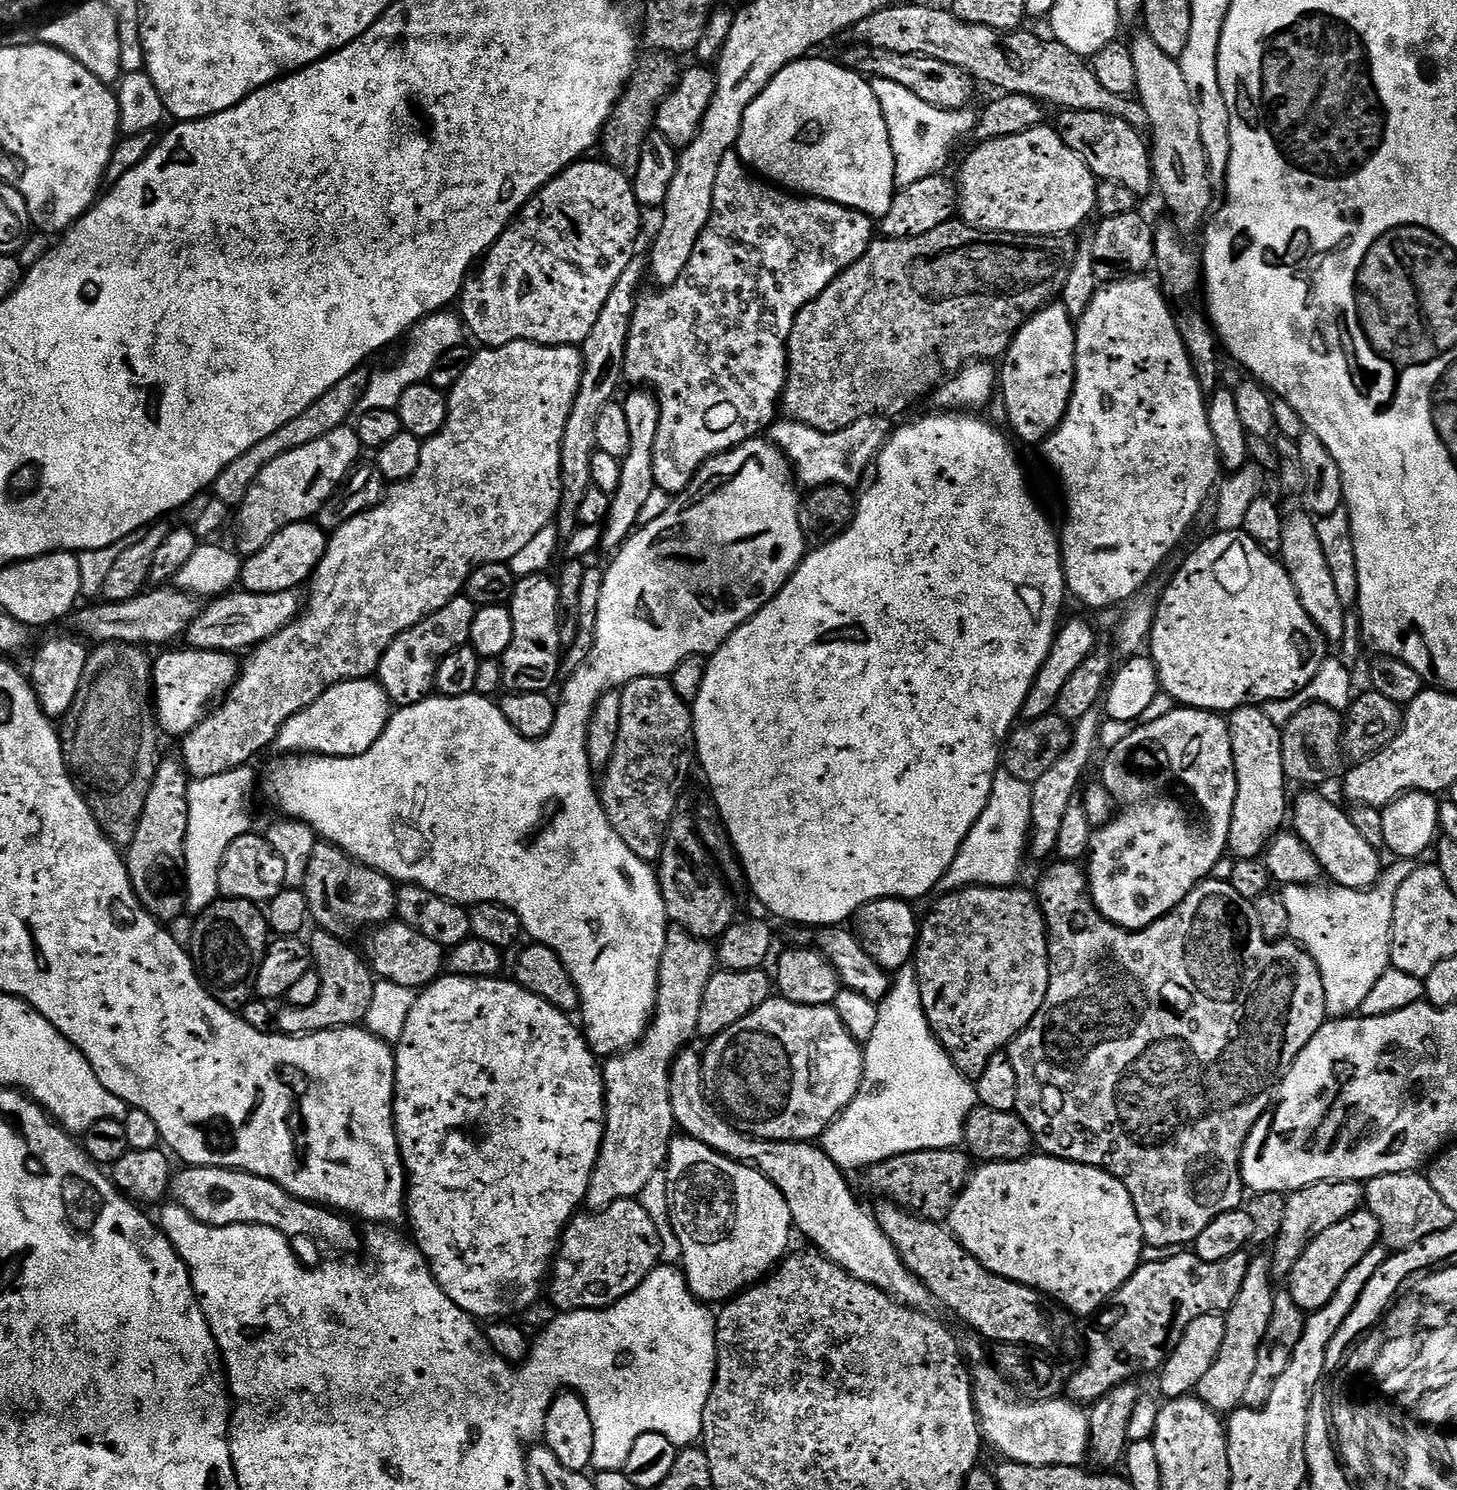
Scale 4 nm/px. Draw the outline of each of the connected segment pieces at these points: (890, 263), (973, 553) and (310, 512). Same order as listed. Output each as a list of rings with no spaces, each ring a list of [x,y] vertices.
[[[953,218],[947,224],[938,226],[926,234],[918,234],[918,238],[902,238],[890,240],[887,238],[873,239],[872,244],[818,298],[810,303],[796,315],[794,326],[790,330],[788,339],[788,380],[784,383],[782,397],[782,412],[787,419],[797,420],[819,432],[837,432],[854,422],[867,416],[883,416],[893,418],[900,416],[911,404],[919,402],[923,396],[931,397],[936,389],[949,379],[950,374],[955,374],[967,364],[983,358],[988,362],[996,362],[1007,352],[1016,331],[1024,325],[1029,316],[1048,307],[1063,293],[1066,278],[1070,278],[1070,270],[1074,266],[1074,258],[1078,247],[1077,241],[1072,241],[1071,235],[1062,236],[1015,236],[1005,232],[979,232],[971,228],[959,218]]]
[[[944,410],[936,415],[940,416],[924,416],[921,420],[906,425],[905,428],[897,427],[893,431],[887,444],[876,457],[874,468],[875,471],[880,471],[876,476],[876,481],[864,493],[859,493],[856,514],[852,517],[852,523],[833,540],[813,547],[796,567],[795,574],[786,582],[781,592],[743,626],[736,628],[727,642],[709,657],[706,678],[703,679],[699,696],[696,697],[690,708],[692,733],[696,736],[694,752],[695,755],[700,755],[700,764],[704,767],[704,774],[718,808],[717,815],[727,829],[728,838],[743,869],[743,879],[752,887],[753,894],[760,899],[760,904],[766,911],[773,912],[778,919],[789,920],[792,924],[840,926],[851,921],[856,911],[862,906],[875,900],[894,898],[916,902],[919,896],[940,888],[940,880],[946,874],[946,870],[950,870],[950,862],[954,862],[966,834],[970,834],[974,822],[978,822],[982,810],[986,810],[992,783],[1002,764],[1002,749],[1014,725],[1021,719],[1026,698],[1030,694],[1036,675],[1042,670],[1050,654],[1052,643],[1056,640],[1058,625],[1061,623],[1060,611],[1064,608],[1066,585],[1064,557],[1060,550],[1058,528],[1057,525],[1054,526],[1048,521],[1047,514],[1040,509],[1039,502],[1032,497],[1028,476],[1024,473],[1023,466],[1020,465],[1020,456],[1012,449],[1013,441],[1011,439],[1008,441],[994,425],[987,424],[980,414],[969,414],[964,410]]]
[[[345,426],[330,430],[330,434],[322,434],[322,438],[314,442],[306,442],[306,446],[298,446],[298,450],[282,454],[282,458],[274,458],[274,462],[270,462],[270,466],[254,478],[246,498],[235,509],[235,551],[244,558],[258,554],[258,550],[262,550],[262,546],[266,546],[266,542],[270,542],[270,538],[286,526],[315,518],[320,507],[340,491],[344,481],[357,467],[356,459],[360,455],[362,449],[355,427]]]

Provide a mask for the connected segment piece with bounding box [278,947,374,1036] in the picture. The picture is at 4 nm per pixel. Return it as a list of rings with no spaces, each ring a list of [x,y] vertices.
[[[316,948],[314,970],[320,975],[322,990],[318,1002],[305,1008],[283,1009],[278,1016],[278,1028],[285,1036],[308,1036],[312,1032],[325,1032],[331,1028],[351,1028],[359,1025],[370,1010],[374,973],[365,957],[352,948]]]

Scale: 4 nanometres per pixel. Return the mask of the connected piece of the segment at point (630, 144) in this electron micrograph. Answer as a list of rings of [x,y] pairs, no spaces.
[[[652,50],[647,54],[649,56],[641,55],[639,57],[636,70],[628,79],[628,85],[624,87],[620,101],[617,102],[616,109],[610,114],[602,133],[603,159],[607,163],[613,164],[622,175],[629,178],[635,176],[638,170],[642,146],[646,142],[646,138],[653,135],[656,112],[660,109],[660,105],[676,91],[682,71],[681,65],[676,65],[677,57],[671,52]]]

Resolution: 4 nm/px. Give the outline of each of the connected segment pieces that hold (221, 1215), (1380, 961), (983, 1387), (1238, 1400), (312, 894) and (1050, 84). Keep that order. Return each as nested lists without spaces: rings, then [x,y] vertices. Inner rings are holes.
[[[184,1166],[173,1175],[170,1189],[171,1199],[178,1206],[182,1206],[198,1222],[209,1224],[211,1228],[222,1226],[242,1226],[243,1224],[257,1224],[258,1226],[270,1226],[270,1230],[278,1230],[283,1236],[293,1242],[309,1240],[312,1244],[321,1244],[324,1248],[336,1252],[332,1254],[348,1254],[344,1252],[361,1251],[362,1232],[351,1224],[353,1221],[347,1215],[341,1214],[331,1208],[318,1204],[312,1204],[309,1200],[299,1200],[291,1196],[282,1186],[276,1182],[270,1182],[270,1178],[262,1178],[258,1174],[250,1174],[233,1168],[219,1168],[218,1166]]]
[[[1396,862],[1392,869],[1381,871],[1380,881],[1373,888],[1342,888],[1339,886],[1313,886],[1310,884],[1290,884],[1283,889],[1282,897],[1289,915],[1291,939],[1314,958],[1322,974],[1322,986],[1326,990],[1326,1010],[1332,1018],[1351,1018],[1360,1012],[1360,1007],[1374,989],[1374,984],[1382,978],[1392,962],[1392,915],[1394,898],[1412,873],[1413,865]]]
[[[980,1364],[970,1373],[976,1417],[980,1420],[983,1439],[987,1443],[989,1440],[1004,1455],[1001,1457],[1013,1464],[1029,1464],[1035,1468],[1053,1468],[1063,1464],[1067,1468],[1081,1467],[1085,1463],[1083,1460],[1090,1456],[1092,1435],[1088,1412],[1067,1398],[1016,1400],[1013,1385],[1005,1380],[998,1368],[988,1364]]]
[[[1253,1255],[1248,1261],[1246,1278],[1242,1278],[1242,1290],[1238,1290],[1238,1298],[1234,1298],[1224,1316],[1226,1338],[1222,1338],[1222,1350],[1195,1390],[1195,1395],[1203,1404],[1210,1406],[1210,1410],[1231,1414],[1244,1403],[1250,1378],[1258,1366],[1258,1350],[1266,1338],[1266,1326],[1270,1326],[1270,1314],[1274,1311],[1272,1283],[1271,1259],[1267,1255]]]
[[[317,842],[310,854],[310,864],[307,867],[305,884],[302,889],[305,901],[308,903],[308,915],[320,928],[329,928],[336,936],[348,936],[351,932],[360,932],[389,923],[396,916],[397,885],[388,876],[376,868],[359,864],[351,856],[347,856],[341,848],[327,842]]]
[[[894,2],[891,7],[883,8],[875,12],[870,18],[864,18],[850,30],[852,44],[865,44],[867,48],[874,50],[890,50],[894,54],[906,54],[907,56],[929,56],[938,58],[938,62],[950,62],[950,66],[958,66],[963,72],[968,73],[973,81],[984,84],[993,84],[1000,88],[1004,94],[1022,94],[1033,96],[1045,105],[1057,104],[1057,109],[1069,112],[1097,112],[1098,114],[1110,114],[1114,118],[1122,118],[1131,128],[1144,130],[1148,128],[1148,115],[1141,106],[1139,99],[1122,94],[1113,94],[1105,90],[1102,82],[1094,78],[1094,70],[1091,63],[1085,57],[1074,54],[1070,46],[1055,38],[1043,40],[1032,32],[1025,30],[1013,30],[999,32],[996,28],[982,26],[981,24],[967,24],[962,22],[951,10],[944,12],[940,8],[927,8],[924,4],[900,4]]]

